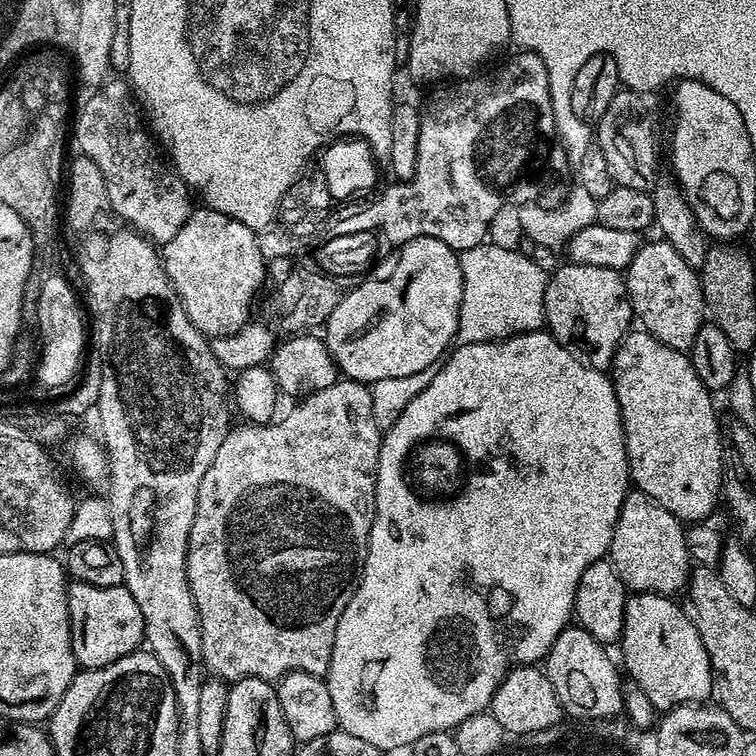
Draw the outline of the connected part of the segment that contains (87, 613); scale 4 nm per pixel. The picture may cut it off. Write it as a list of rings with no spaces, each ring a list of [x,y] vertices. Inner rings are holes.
[[[86,582],[69,583],[68,621],[72,631],[72,653],[81,669],[110,666],[145,643],[142,610],[138,610],[134,594],[130,594],[123,584],[90,586]]]

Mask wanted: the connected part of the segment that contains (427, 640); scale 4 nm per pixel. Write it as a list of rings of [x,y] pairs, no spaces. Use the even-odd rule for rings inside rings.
[[[547,330],[523,332],[517,336],[509,336],[507,340],[497,340],[491,344],[460,344],[439,365],[439,368],[441,367],[440,372],[438,370],[432,372],[430,386],[426,386],[426,390],[422,390],[422,394],[418,394],[418,398],[414,398],[414,402],[410,402],[410,406],[406,406],[406,410],[402,412],[398,422],[394,422],[394,426],[383,433],[380,442],[378,470],[376,471],[376,517],[372,523],[370,538],[368,539],[368,553],[364,563],[364,572],[360,575],[360,585],[356,588],[356,593],[350,598],[346,610],[342,610],[342,618],[338,618],[338,630],[334,634],[334,650],[326,677],[330,698],[334,698],[334,714],[339,731],[350,734],[354,738],[362,738],[362,742],[370,742],[370,746],[374,746],[378,750],[384,750],[384,748],[407,749],[415,740],[422,738],[422,734],[452,732],[462,722],[466,722],[466,718],[485,711],[491,705],[496,688],[511,668],[519,668],[521,664],[539,665],[554,646],[558,634],[562,634],[562,630],[569,627],[576,607],[578,578],[582,578],[582,570],[586,570],[586,566],[607,557],[608,547],[614,534],[614,526],[620,517],[620,507],[630,491],[628,455],[624,441],[622,414],[612,381],[601,369],[595,366],[587,368],[575,355],[579,356],[571,347],[558,343],[552,337],[552,333]]]

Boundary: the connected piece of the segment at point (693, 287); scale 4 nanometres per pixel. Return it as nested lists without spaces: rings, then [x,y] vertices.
[[[655,238],[641,243],[626,270],[628,300],[632,303],[632,315],[639,327],[649,332],[658,342],[674,350],[687,353],[692,347],[698,330],[706,323],[704,295],[697,269],[686,266],[682,254],[674,250],[667,240]]]

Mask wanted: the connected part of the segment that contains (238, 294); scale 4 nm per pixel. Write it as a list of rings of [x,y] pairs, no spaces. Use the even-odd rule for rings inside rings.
[[[200,206],[188,215],[182,230],[178,230],[174,238],[163,244],[162,259],[168,281],[180,295],[182,306],[198,331],[209,338],[229,336],[242,330],[245,324],[249,323],[251,316],[248,315],[252,312],[252,303],[255,302],[260,287],[264,282],[266,284],[266,261],[258,250],[257,229],[242,226],[242,222],[226,214],[215,212],[207,206]]]

